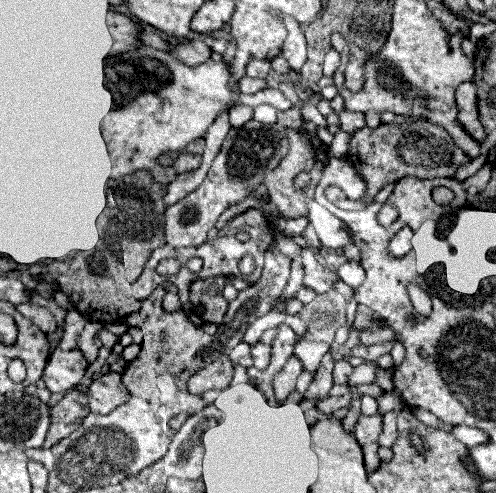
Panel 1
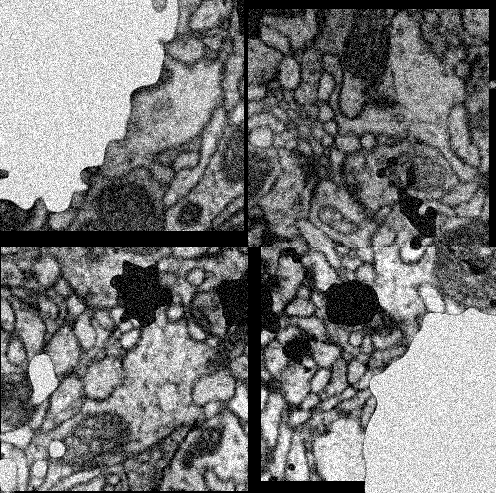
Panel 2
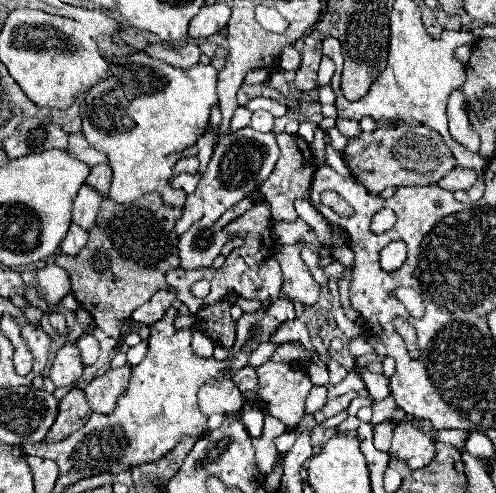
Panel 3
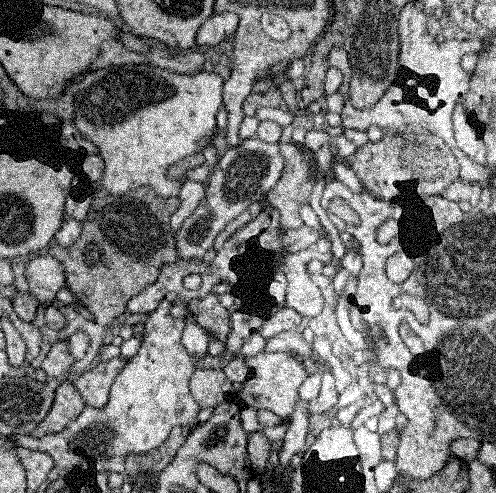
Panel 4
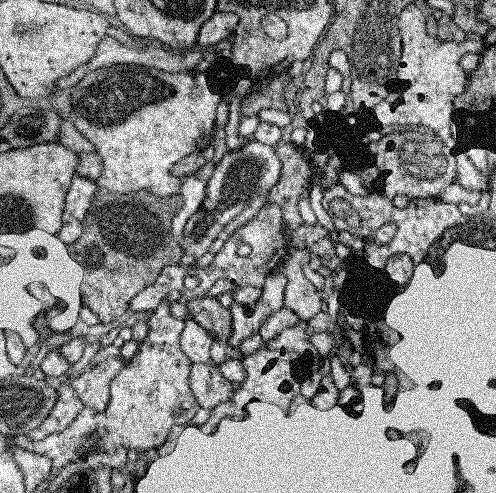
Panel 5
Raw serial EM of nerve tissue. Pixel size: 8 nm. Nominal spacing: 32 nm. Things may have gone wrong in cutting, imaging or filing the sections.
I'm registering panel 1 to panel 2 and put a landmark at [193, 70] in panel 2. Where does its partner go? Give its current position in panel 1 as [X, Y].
[195, 72]

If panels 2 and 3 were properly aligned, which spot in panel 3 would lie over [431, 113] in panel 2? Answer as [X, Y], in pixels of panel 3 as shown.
[431, 96]

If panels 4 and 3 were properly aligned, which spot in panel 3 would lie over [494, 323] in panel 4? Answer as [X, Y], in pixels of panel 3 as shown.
[487, 314]

